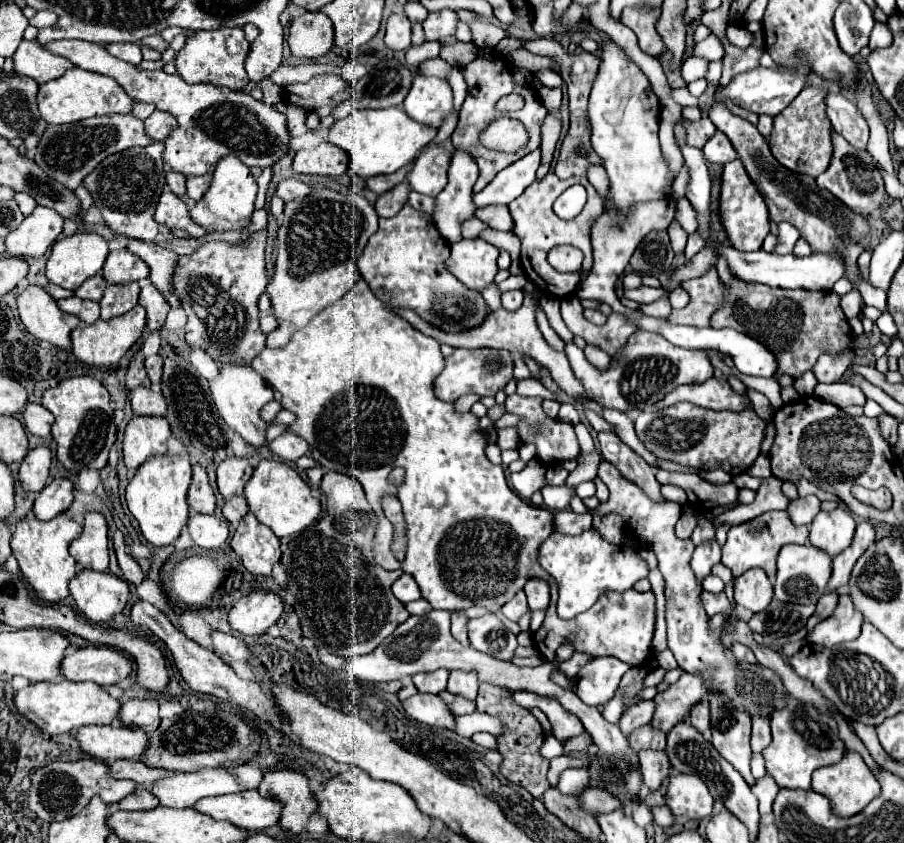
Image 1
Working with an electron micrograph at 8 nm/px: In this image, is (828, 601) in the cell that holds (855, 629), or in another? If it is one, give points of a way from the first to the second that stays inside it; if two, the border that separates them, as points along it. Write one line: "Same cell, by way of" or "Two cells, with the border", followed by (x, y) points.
Two cells, with the border (808, 632), (811, 632), (815, 625), (831, 616), (831, 613), (836, 609), (838, 596)

